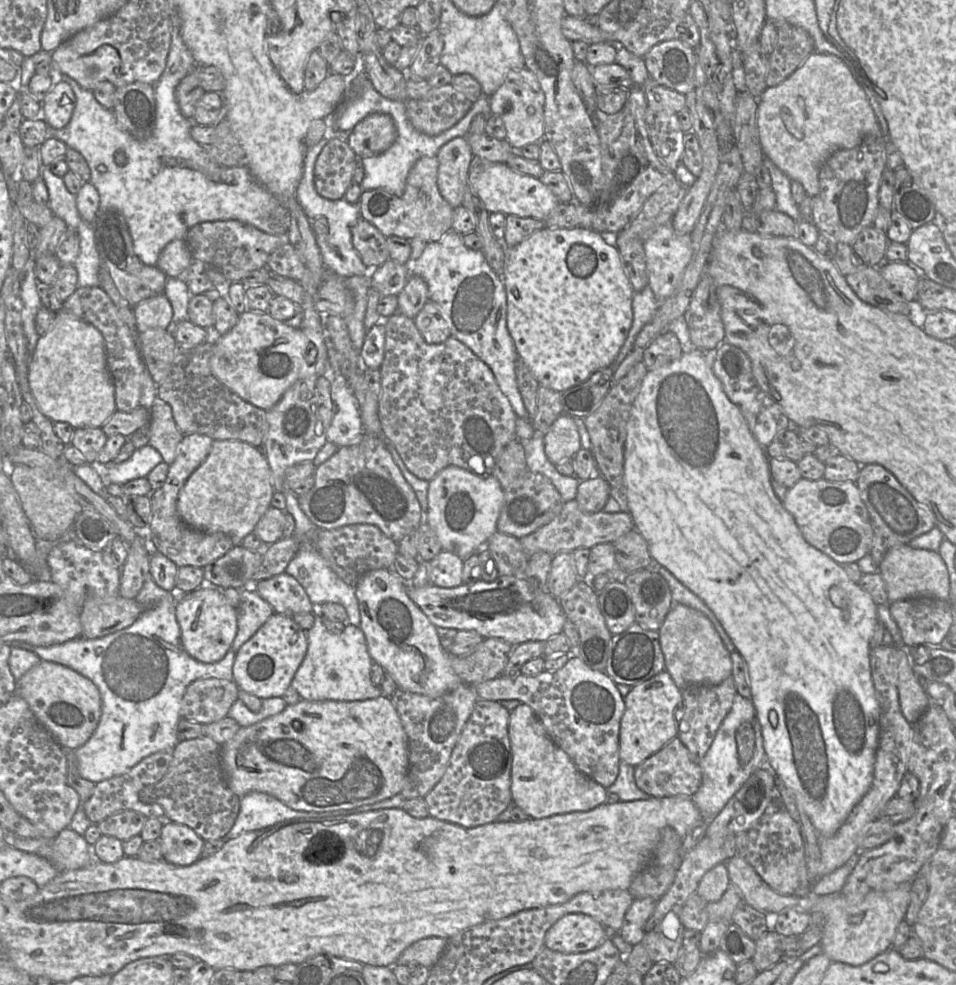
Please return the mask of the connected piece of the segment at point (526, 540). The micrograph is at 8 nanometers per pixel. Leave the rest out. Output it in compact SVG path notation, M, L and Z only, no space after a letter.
M574 499L565 502L559 515L552 521L518 540L529 557L541 551L555 556L558 553L572 552L578 548L590 549L597 544L613 543L632 529L634 529L634 523L629 513L622 511L607 513L603 510L597 513L587 513L580 509Z

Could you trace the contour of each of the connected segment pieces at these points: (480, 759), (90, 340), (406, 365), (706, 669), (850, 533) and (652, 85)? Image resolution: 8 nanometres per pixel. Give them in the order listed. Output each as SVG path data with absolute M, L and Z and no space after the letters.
M478 699L441 780L424 797L429 815L464 828L496 821L512 803L510 712L498 701Z
M64 307L56 313L49 331L38 339L30 356L28 383L42 413L52 422L66 422L74 429L102 428L117 410L103 335Z
M397 311L388 318L382 318L380 322L385 325L385 346L384 359L380 366L381 373L381 393L378 397L379 418L382 426L382 437L392 443L407 469L417 478L430 481L442 469L447 466L455 465L465 470L468 470L477 475L490 475L494 468L496 458L501 450L511 441L516 438L516 419L517 415L514 412L508 398L499 388L495 376L489 366L476 356L462 342L455 337L450 336L446 341L440 344L428 344L423 339L417 329L413 319L405 316Z
M675 603L658 630L667 671L680 690L689 686L715 686L732 672L731 653L712 622L700 611Z
M802 477L787 490L782 504L794 517L804 539L837 563L857 562L870 553L873 529L855 482L825 478L812 481Z
M649 77L641 86L647 103L655 111L677 114L686 107L685 95L667 88Z

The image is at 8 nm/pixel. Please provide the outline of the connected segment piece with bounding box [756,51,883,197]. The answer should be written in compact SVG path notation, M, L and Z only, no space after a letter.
M814 51L805 62L795 70L785 81L775 87L767 87L763 94L757 98L757 128L760 144L764 157L769 158L782 172L791 180L800 182L808 196L814 197L819 193L819 172L827 158L839 149L851 149L858 146L867 136L882 136L882 130L871 107L868 98L849 67L846 58L837 57L831 54Z

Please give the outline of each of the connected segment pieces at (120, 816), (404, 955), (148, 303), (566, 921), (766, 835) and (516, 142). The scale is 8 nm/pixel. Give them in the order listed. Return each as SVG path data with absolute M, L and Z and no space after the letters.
M123 810L97 823L97 826L102 835L114 836L125 841L140 835L146 820L147 817L138 811Z
M431 936L420 939L407 947L399 956L397 965L407 965L417 961L421 966L432 967L442 955L447 945L447 939Z
M164 293L146 298L134 307L138 332L149 328L168 329L173 310L169 299Z
M569 913L560 918L545 934L545 947L564 954L596 949L606 940L604 926L593 917Z
M781 807L772 814L763 815L747 832L746 861L773 890L783 895L806 896L812 890L808 877L804 844L798 824Z
M526 67L510 72L503 84L489 96L491 112L499 116L506 128L506 140L514 149L544 139L544 92L532 71Z

